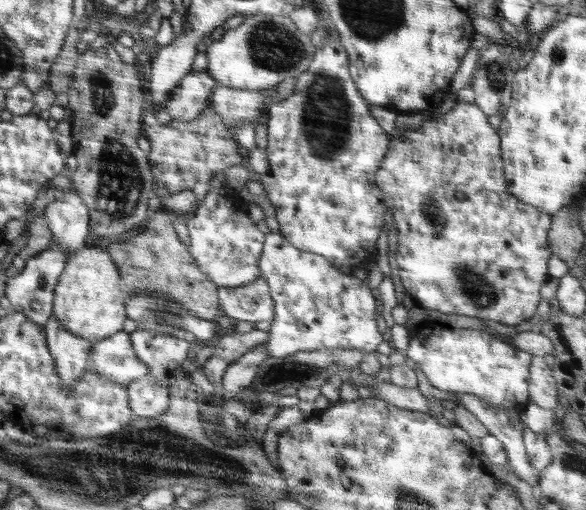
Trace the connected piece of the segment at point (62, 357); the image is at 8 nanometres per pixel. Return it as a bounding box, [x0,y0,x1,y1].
[46,313,93,387]

